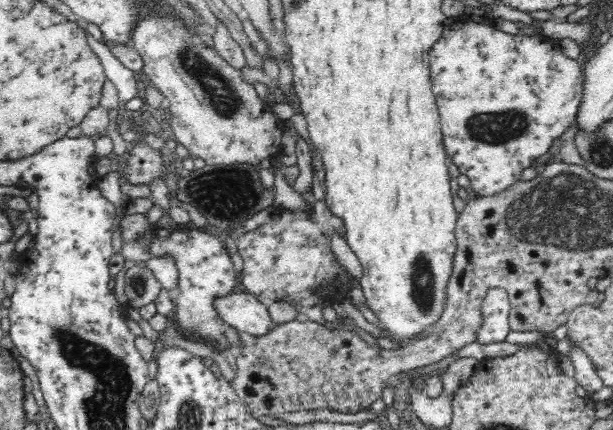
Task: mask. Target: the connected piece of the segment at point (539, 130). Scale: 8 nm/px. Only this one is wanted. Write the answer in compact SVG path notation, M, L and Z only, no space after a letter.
M449 22L439 40L433 44L429 57L432 92L434 93L440 117L440 130L446 157L457 167L459 173L469 179L469 187L476 197L495 197L499 193L509 189L513 183L521 181L521 171L531 167L535 159L543 157L549 149L552 149L553 141L559 139L573 123L576 122L577 113L581 101L583 101L584 76L579 68L577 60L569 58L561 53L559 46L552 45L552 40L543 41L540 35L526 36L523 34L505 33L499 29L493 29L491 25L479 25L479 23Z

